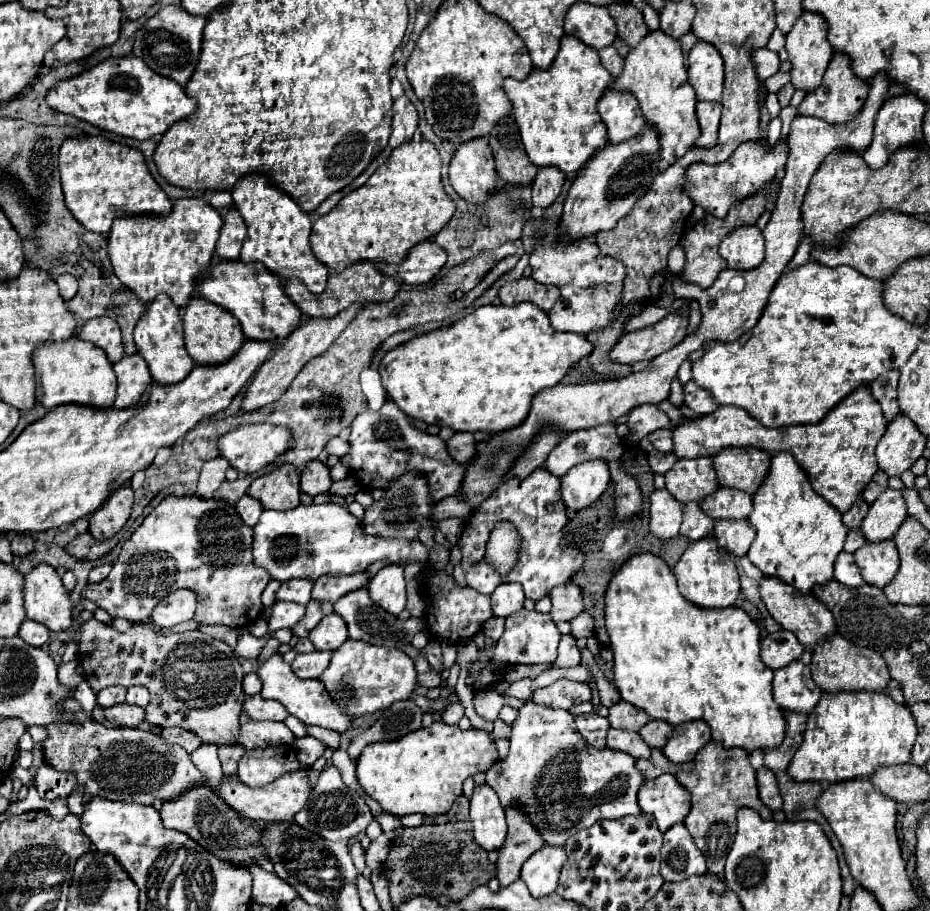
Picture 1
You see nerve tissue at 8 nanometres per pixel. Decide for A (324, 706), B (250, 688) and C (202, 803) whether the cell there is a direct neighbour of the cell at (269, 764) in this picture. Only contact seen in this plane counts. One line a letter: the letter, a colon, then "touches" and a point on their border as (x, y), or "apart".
A: apart
B: apart
C: apart

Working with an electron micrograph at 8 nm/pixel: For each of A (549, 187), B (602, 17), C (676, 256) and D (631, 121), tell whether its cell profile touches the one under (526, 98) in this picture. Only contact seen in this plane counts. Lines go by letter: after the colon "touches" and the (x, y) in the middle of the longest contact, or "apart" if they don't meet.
A: touches (557, 167)
B: touches (582, 41)
C: apart
D: touches (601, 116)

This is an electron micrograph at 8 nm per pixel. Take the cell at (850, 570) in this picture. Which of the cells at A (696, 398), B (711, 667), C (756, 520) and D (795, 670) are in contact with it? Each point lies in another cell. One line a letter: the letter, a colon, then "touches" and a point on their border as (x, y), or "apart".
A: apart
B: apart
C: touches (833, 563)
D: apart

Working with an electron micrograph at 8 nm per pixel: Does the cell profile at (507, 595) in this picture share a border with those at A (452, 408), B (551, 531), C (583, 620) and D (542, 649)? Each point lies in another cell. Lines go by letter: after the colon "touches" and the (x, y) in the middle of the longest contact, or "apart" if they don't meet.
A: apart
B: touches (514, 582)
C: apart
D: touches (514, 613)

